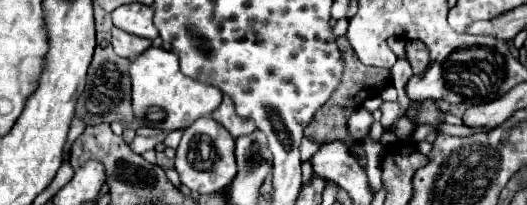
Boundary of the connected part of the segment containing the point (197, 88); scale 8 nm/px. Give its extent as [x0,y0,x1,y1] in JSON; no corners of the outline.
[130,46,222,132]

